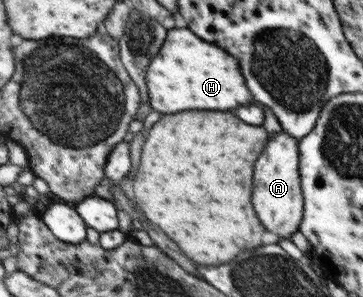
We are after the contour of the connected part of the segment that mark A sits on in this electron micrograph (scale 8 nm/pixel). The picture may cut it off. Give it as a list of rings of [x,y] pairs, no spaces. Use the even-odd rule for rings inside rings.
[[[280,131],[269,137],[269,150],[261,154],[257,174],[253,174],[253,210],[257,210],[257,218],[265,222],[265,230],[278,238],[289,238],[301,222],[303,200],[298,166],[298,140]]]

